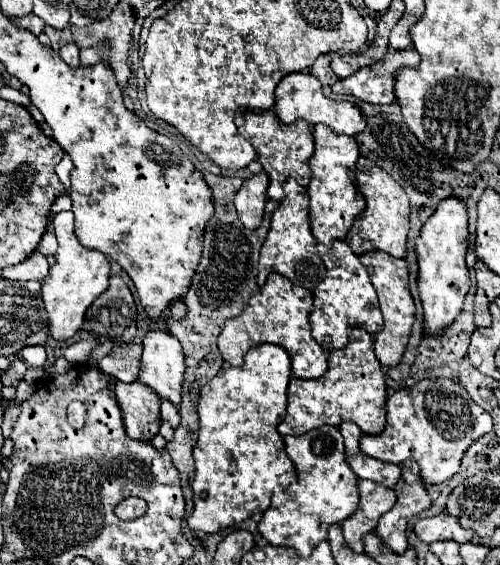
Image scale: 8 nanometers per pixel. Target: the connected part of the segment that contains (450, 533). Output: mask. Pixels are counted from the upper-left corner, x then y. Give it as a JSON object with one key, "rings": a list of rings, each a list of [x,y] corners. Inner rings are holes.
{"rings":[[[446,512],[436,514],[432,518],[420,518],[414,524],[414,534],[426,542],[432,544],[436,540],[454,540],[454,542],[470,542],[474,536],[472,530],[462,528],[454,516],[448,516]]]}

